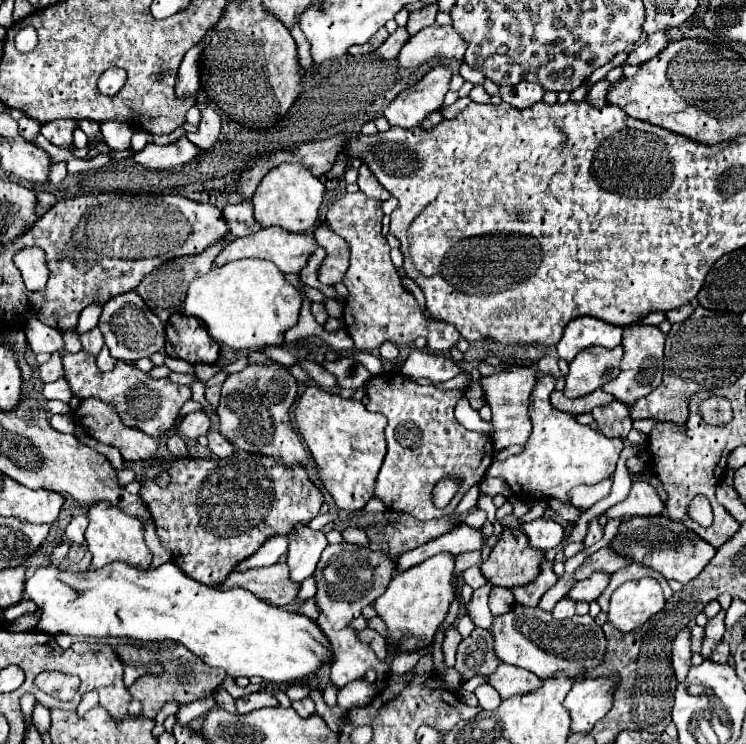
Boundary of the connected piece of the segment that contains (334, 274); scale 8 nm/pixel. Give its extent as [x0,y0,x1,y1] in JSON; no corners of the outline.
[315,222,349,284]

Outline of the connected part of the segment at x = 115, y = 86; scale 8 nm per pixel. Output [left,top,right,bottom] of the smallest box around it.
[97,68,127,95]

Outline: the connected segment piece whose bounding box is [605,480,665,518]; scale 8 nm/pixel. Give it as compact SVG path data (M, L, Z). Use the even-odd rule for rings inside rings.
M635 482L631 486L629 496L611 506L605 516L607 518L629 518L629 516L661 516L665 512L665 504L657 496L657 490L647 482Z

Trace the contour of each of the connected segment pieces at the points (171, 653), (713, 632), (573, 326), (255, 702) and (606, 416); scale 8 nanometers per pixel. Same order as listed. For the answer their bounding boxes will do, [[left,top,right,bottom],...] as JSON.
[[117,644,227,718],[701,609,726,658],[557,316,623,362],[235,690,279,714],[593,402,631,438]]

